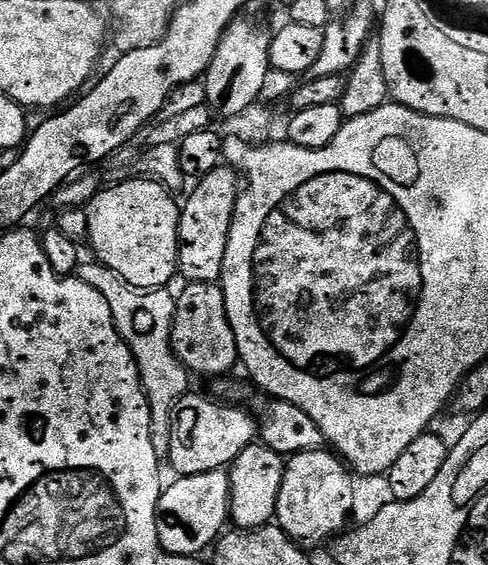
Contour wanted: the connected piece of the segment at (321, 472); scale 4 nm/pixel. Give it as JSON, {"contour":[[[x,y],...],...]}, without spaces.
{"contour":[[[328,448],[292,454],[288,458],[283,483],[279,487],[276,524],[294,541],[306,546],[332,542],[338,534],[346,532],[348,525],[345,524],[350,524],[353,516],[354,478],[346,462]]]}

